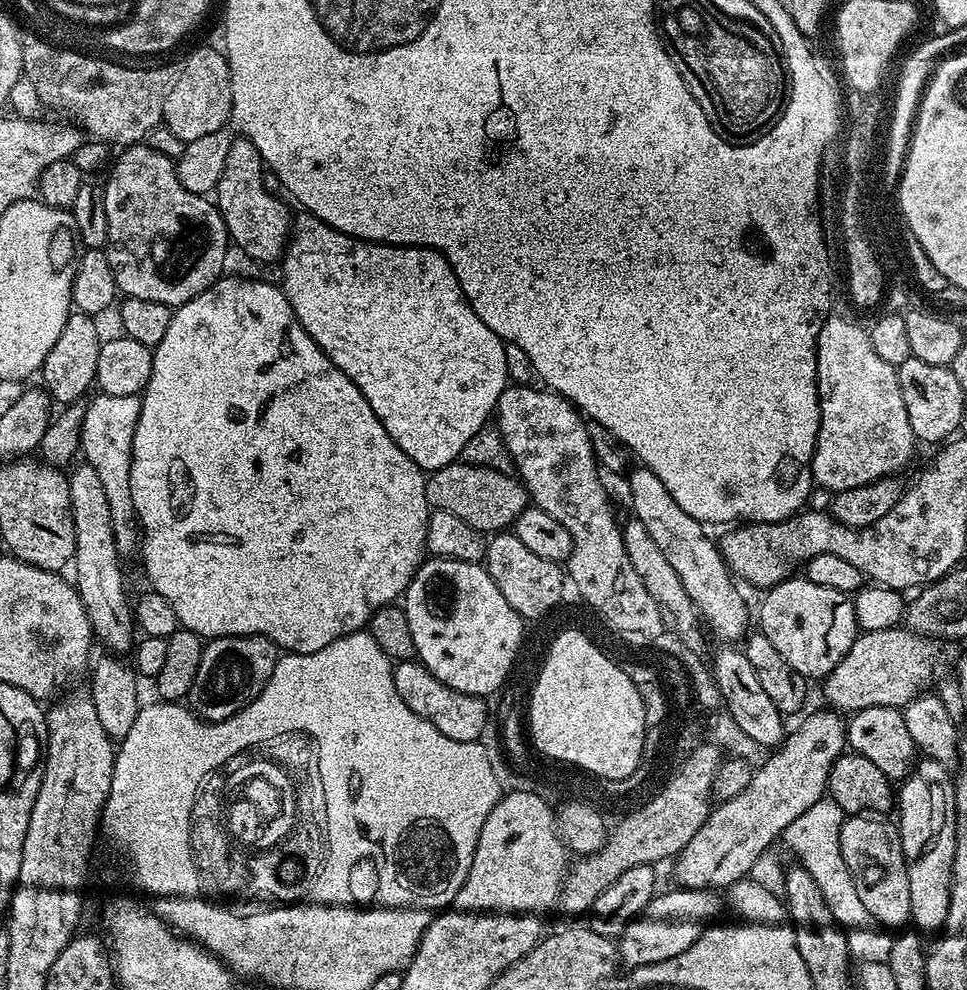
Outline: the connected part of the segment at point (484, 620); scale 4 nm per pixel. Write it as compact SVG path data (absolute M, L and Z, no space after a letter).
M439 558L425 559L402 597L402 607L410 622L410 634L414 634L414 646L420 663L428 667L434 678L462 694L491 697L490 690L500 684L504 668L513 669L521 655L520 643L524 640L526 624L512 609L510 602L502 598L502 590L494 586L487 568L480 564Z

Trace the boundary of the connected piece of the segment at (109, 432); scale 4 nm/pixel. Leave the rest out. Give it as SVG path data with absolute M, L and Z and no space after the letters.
M100 392L96 398L85 405L83 426L81 428L81 451L85 461L98 471L98 478L105 489L106 502L109 503L110 520L113 523L115 546L121 555L128 555L140 540L139 521L134 510L133 494L130 489L130 462L133 456L134 432L137 430L138 416L141 414L140 396L112 395Z

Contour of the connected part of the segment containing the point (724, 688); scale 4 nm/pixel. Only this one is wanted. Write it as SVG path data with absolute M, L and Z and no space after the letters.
M720 646L716 657L710 660L710 669L716 679L723 707L728 707L728 712L732 715L733 722L740 727L741 734L749 736L756 744L765 744L768 750L781 745L786 737L785 717L776 709L774 702L770 702L766 690L762 690L762 685L754 675L754 666L750 666L750 658L746 658L739 647Z

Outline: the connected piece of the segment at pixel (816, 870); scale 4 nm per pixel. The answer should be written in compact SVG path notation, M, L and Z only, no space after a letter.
M823 798L814 802L786 826L782 843L796 855L795 859L803 868L810 870L810 878L818 882L818 890L822 890L822 898L826 898L830 914L834 914L837 925L848 933L848 955L853 961L888 963L892 936L880 927L870 910L866 910L866 905L858 899L858 890L854 890L854 878L850 878L850 870L846 870L846 862L842 862L840 831L845 819L846 813L842 806L838 806L838 802Z

